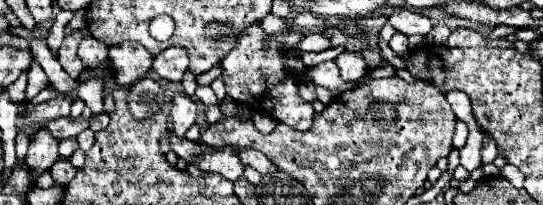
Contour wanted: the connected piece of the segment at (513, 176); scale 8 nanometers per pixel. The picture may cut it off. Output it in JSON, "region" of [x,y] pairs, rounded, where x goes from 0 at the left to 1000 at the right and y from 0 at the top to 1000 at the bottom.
{"region":[[[932,800],[932,810],[921,829],[921,849],[924,849],[936,888],[943,888],[950,917],[958,917],[958,829],[954,829],[950,810]]]}

